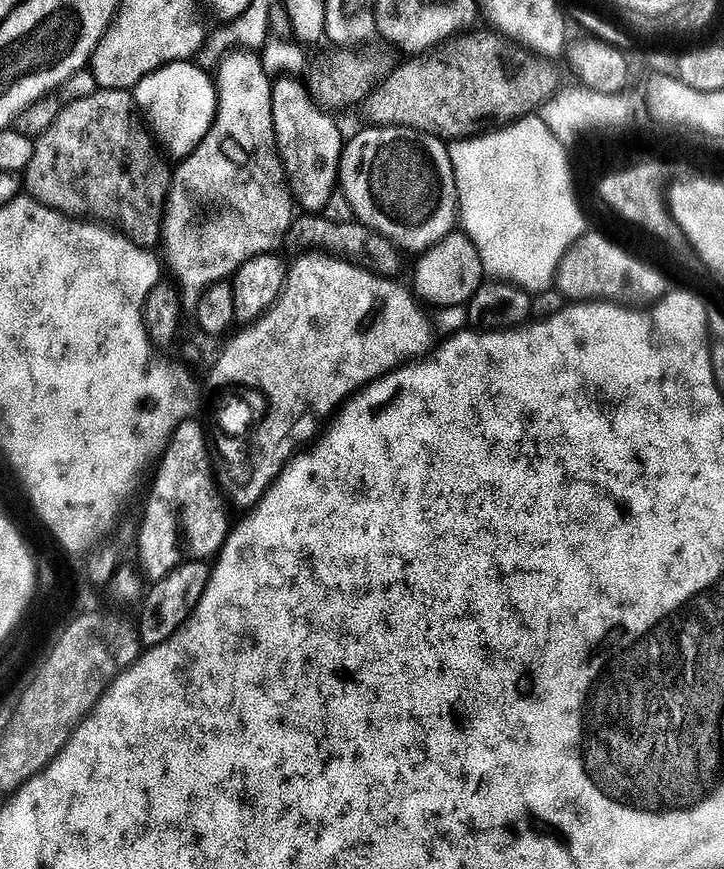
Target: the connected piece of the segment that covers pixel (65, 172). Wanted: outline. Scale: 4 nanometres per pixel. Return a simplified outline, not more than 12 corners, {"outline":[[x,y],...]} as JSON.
{"outline":[[128,90],[74,101],[26,192],[65,216],[164,235],[174,175]]}

